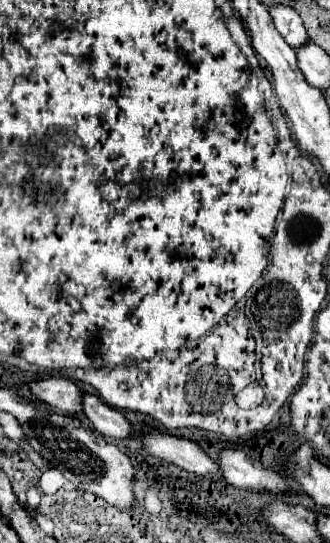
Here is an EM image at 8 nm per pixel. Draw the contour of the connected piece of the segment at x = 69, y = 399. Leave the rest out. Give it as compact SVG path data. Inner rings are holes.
M67 377L29 381L29 389L39 401L47 403L57 413L67 415L81 413L81 389Z

